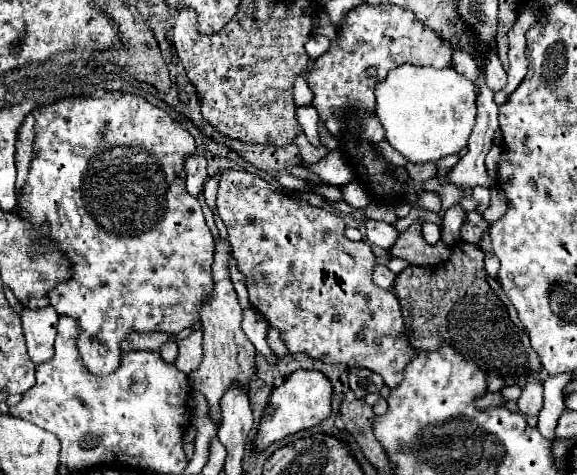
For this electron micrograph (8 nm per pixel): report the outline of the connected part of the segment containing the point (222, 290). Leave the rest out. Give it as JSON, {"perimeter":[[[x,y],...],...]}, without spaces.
{"perimeter":[[[216,238],[214,244],[216,244],[214,264],[212,264],[214,286],[212,286],[212,292],[204,298],[202,308],[200,308],[200,324],[202,324],[202,332],[204,332],[204,340],[202,340],[204,358],[202,358],[200,368],[190,374],[190,380],[192,380],[192,388],[206,396],[206,400],[210,404],[210,416],[214,418],[214,422],[220,424],[220,396],[228,390],[228,384],[232,384],[232,380],[244,380],[244,388],[248,388],[250,376],[254,372],[256,350],[252,348],[252,342],[244,336],[242,326],[240,326],[242,308],[238,304],[236,292],[234,292],[232,280],[230,280],[228,244],[222,238]]]}

